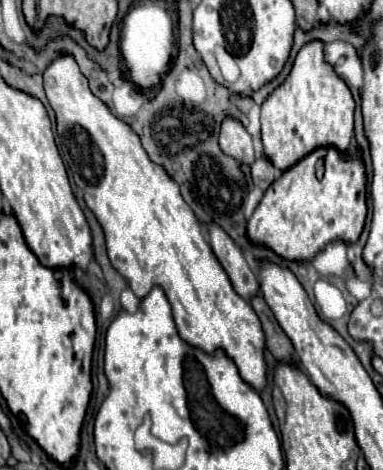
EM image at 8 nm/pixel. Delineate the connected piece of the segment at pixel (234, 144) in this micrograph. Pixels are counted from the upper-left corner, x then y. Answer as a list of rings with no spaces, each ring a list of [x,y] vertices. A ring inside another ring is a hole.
[[[232,116],[224,118],[220,124],[220,148],[242,164],[252,164],[256,158],[252,136],[246,132],[242,122]]]

